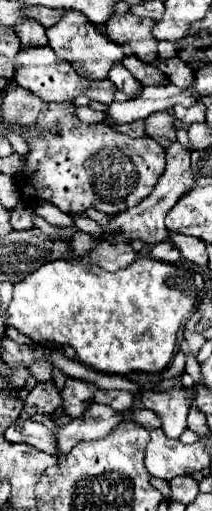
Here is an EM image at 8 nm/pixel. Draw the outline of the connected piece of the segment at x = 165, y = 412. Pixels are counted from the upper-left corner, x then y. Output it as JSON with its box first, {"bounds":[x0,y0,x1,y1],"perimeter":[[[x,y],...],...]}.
{"bounds":[141,382,191,438],"perimeter":[[[181,382],[163,392],[147,388],[141,392],[141,404],[161,416],[163,432],[169,438],[179,438],[181,432],[187,428],[187,414],[191,406],[185,396],[185,386]]]}

